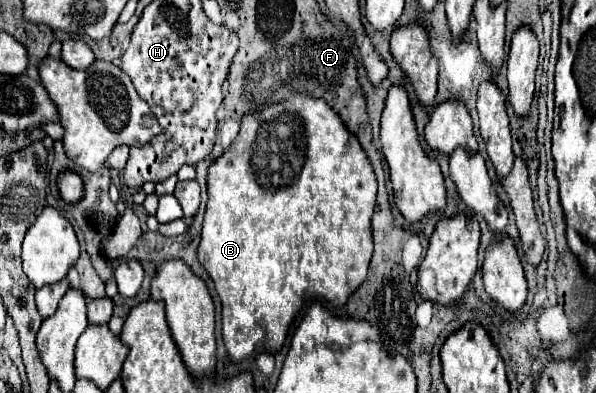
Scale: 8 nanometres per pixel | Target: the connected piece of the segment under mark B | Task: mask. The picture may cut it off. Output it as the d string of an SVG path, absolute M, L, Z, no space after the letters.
M293 92L287 100L267 106L261 112L245 114L241 120L241 130L237 138L233 140L233 144L229 146L229 150L225 150L219 158L215 158L207 170L207 192L209 192L209 200L207 200L203 234L201 234L201 244L199 244L199 262L211 274L215 290L223 304L223 340L233 362L239 362L247 356L257 356L263 350L275 352L285 342L289 324L293 316L303 308L303 304L311 300L321 300L333 308L339 308L367 278L367 268L369 268L371 254L373 254L371 216L375 208L377 180L375 180L371 162L365 150L361 148L357 136L345 128L343 120L339 120L339 114L327 102L307 96L305 92Z

